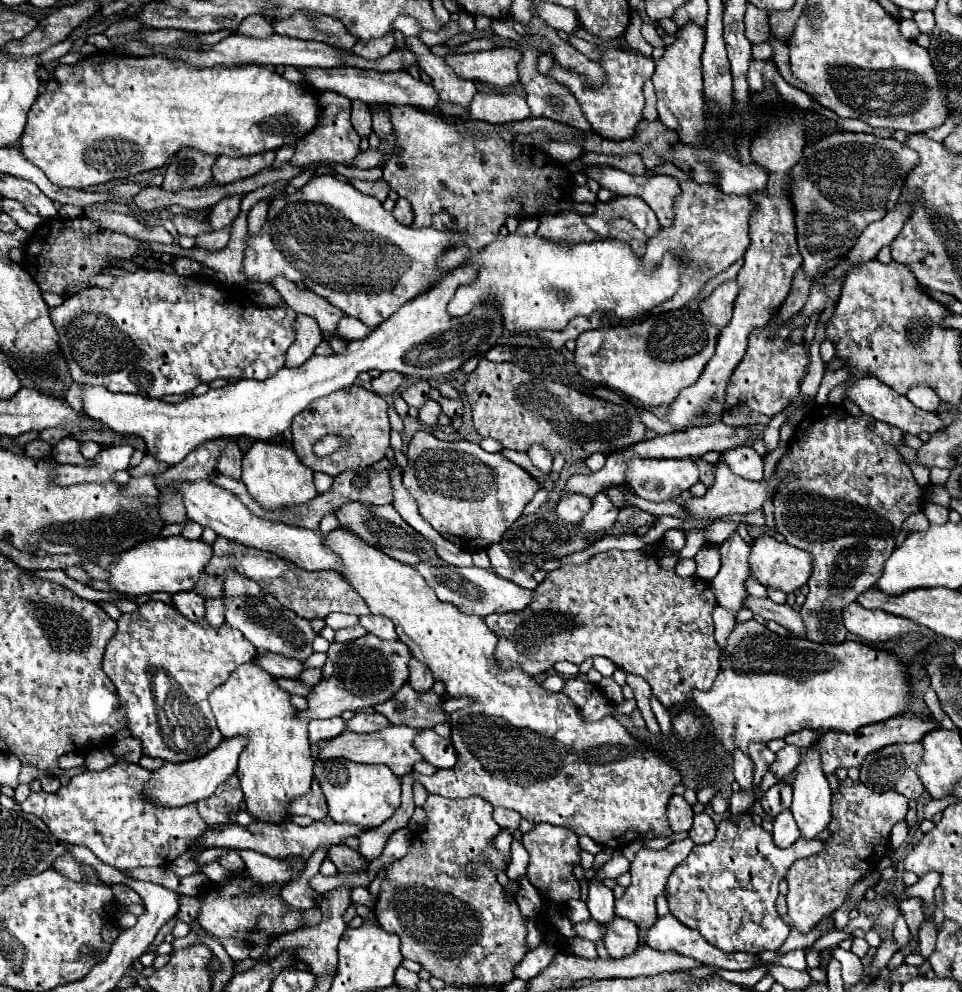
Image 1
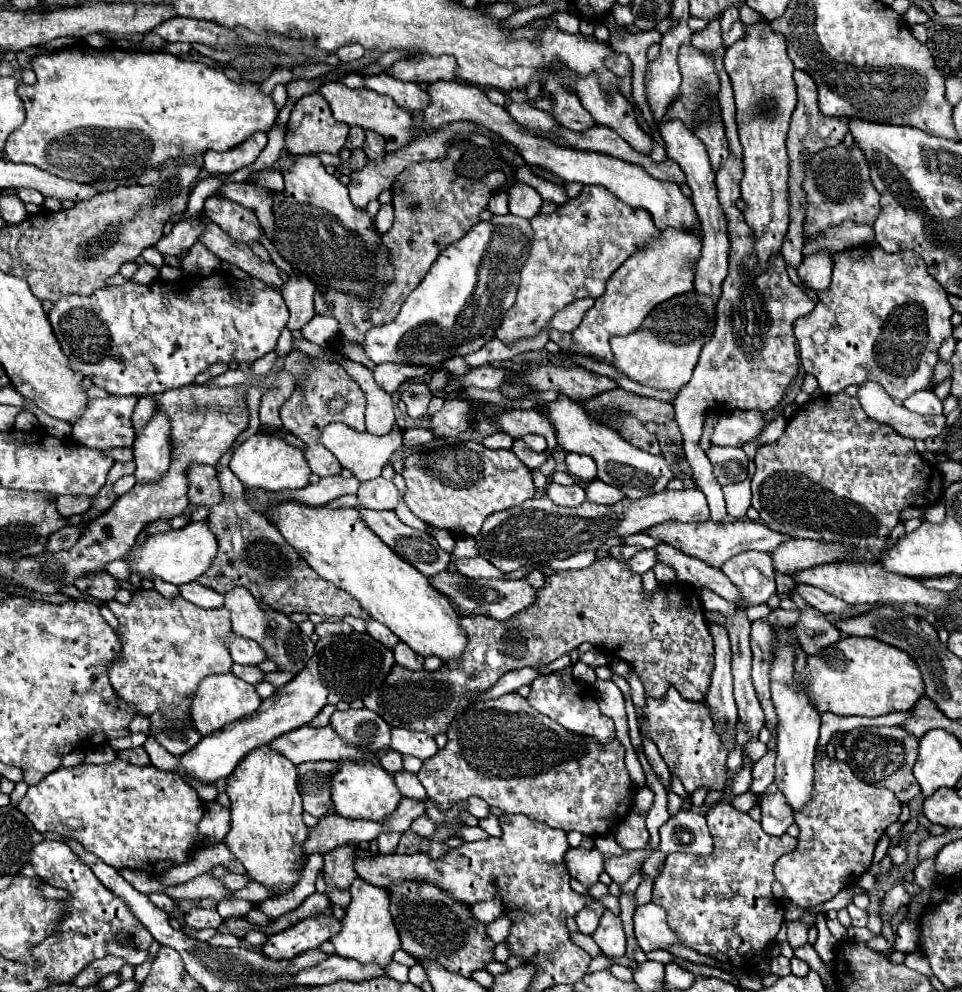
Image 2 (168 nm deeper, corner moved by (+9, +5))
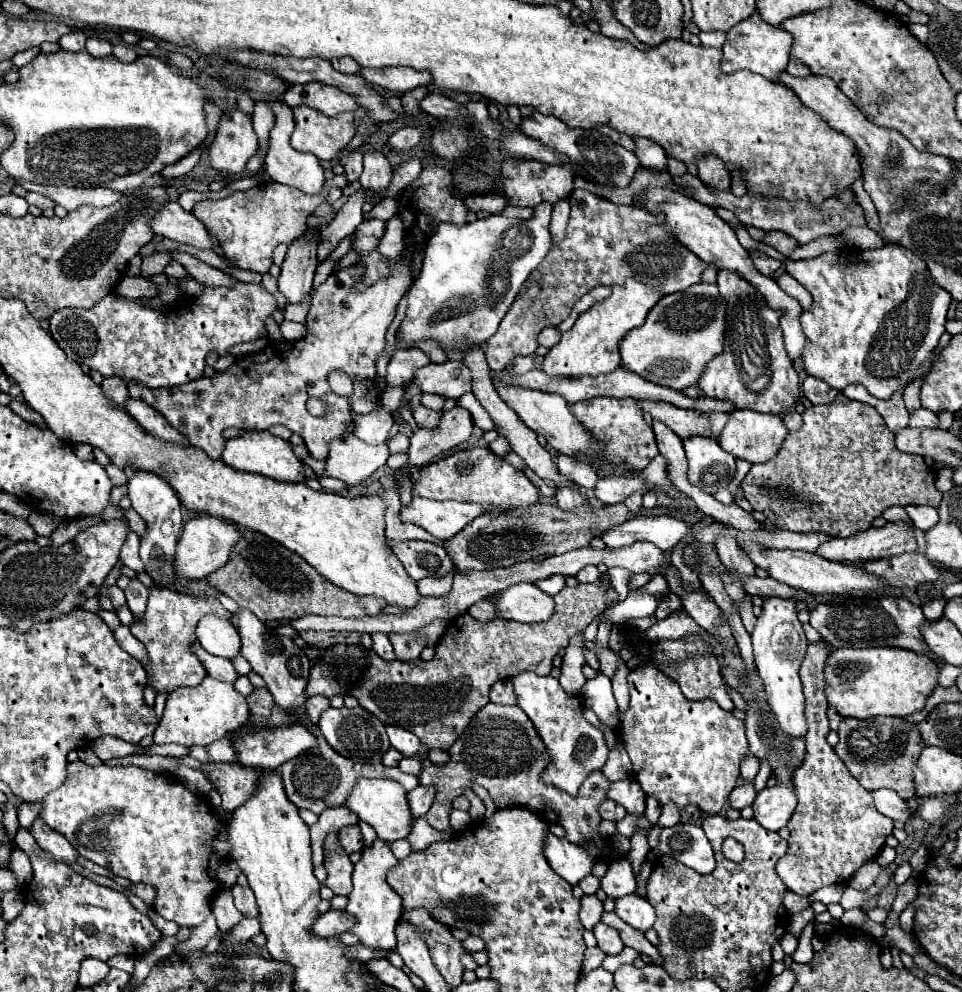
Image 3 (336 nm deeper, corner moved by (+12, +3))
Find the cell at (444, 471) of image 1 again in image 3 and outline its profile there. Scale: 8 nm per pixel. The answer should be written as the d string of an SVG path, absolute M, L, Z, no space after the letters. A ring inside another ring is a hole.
M472 449L458 451L438 463L432 463L420 471L420 481L414 483L414 495L426 499L452 499L452 501L474 501L480 505L496 505L496 507L528 507L538 503L538 489L530 483L530 479L508 465L502 457L496 457L488 449Z

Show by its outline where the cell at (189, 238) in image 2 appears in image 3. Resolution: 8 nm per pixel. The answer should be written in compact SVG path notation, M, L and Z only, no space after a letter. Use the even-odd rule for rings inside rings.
M162 251L156 257L144 257L142 259L142 267L140 267L140 275L142 277L152 277L152 275L162 273L170 259L172 259L172 255L168 251Z

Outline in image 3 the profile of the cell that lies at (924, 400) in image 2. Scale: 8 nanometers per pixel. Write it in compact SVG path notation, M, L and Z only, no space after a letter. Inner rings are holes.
M920 407L918 411L914 411L910 415L910 427L918 427L918 429L922 429L922 427L928 427L928 429L938 427L938 415L932 413L932 411L926 411L924 407Z

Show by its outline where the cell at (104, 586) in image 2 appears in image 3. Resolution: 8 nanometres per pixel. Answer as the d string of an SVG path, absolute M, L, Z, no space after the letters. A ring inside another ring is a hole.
M112 585L112 587L102 587L102 593L104 593L104 595L108 595L108 597L112 599L112 605L114 605L114 609L116 609L116 611L118 611L120 607L124 607L124 605L126 605L124 591L122 591L122 589L118 589L116 585Z

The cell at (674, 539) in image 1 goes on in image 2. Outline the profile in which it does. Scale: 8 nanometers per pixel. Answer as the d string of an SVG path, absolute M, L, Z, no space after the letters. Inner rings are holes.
M639 533L639 535L625 537L623 543L625 543L625 545L641 545L641 547L645 547L645 549L653 549L653 547L659 543L659 539L653 539L653 537L649 537L649 535L645 535L645 533Z

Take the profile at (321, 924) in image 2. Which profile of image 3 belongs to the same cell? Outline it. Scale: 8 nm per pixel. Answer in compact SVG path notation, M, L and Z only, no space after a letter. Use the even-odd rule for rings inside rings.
M330 909L328 913L322 913L316 923L312 925L312 933L318 937L338 937L346 931L352 929L352 915L348 915L348 911L338 911L338 909Z

